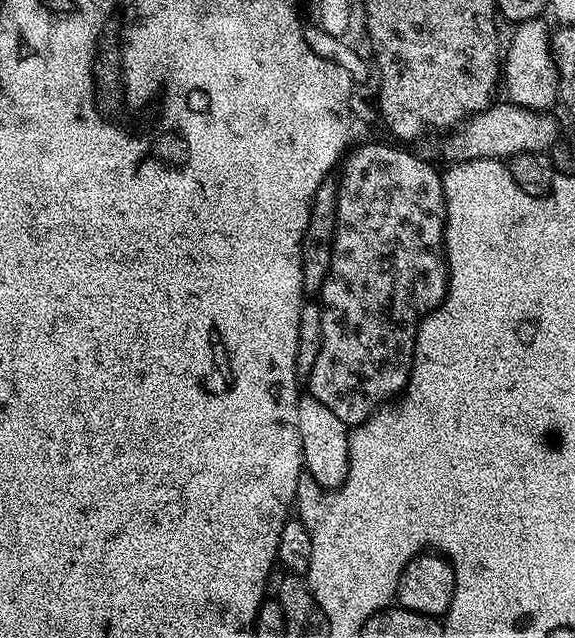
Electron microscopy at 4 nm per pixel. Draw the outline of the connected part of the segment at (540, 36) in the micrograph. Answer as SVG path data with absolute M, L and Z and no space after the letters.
M534 19L522 21L516 26L513 38L509 41L509 50L503 53L503 89L509 92L508 100L515 105L522 105L525 109L538 111L552 110L552 105L558 104L557 96L557 61L553 58L553 43L551 29L544 25L544 20Z

